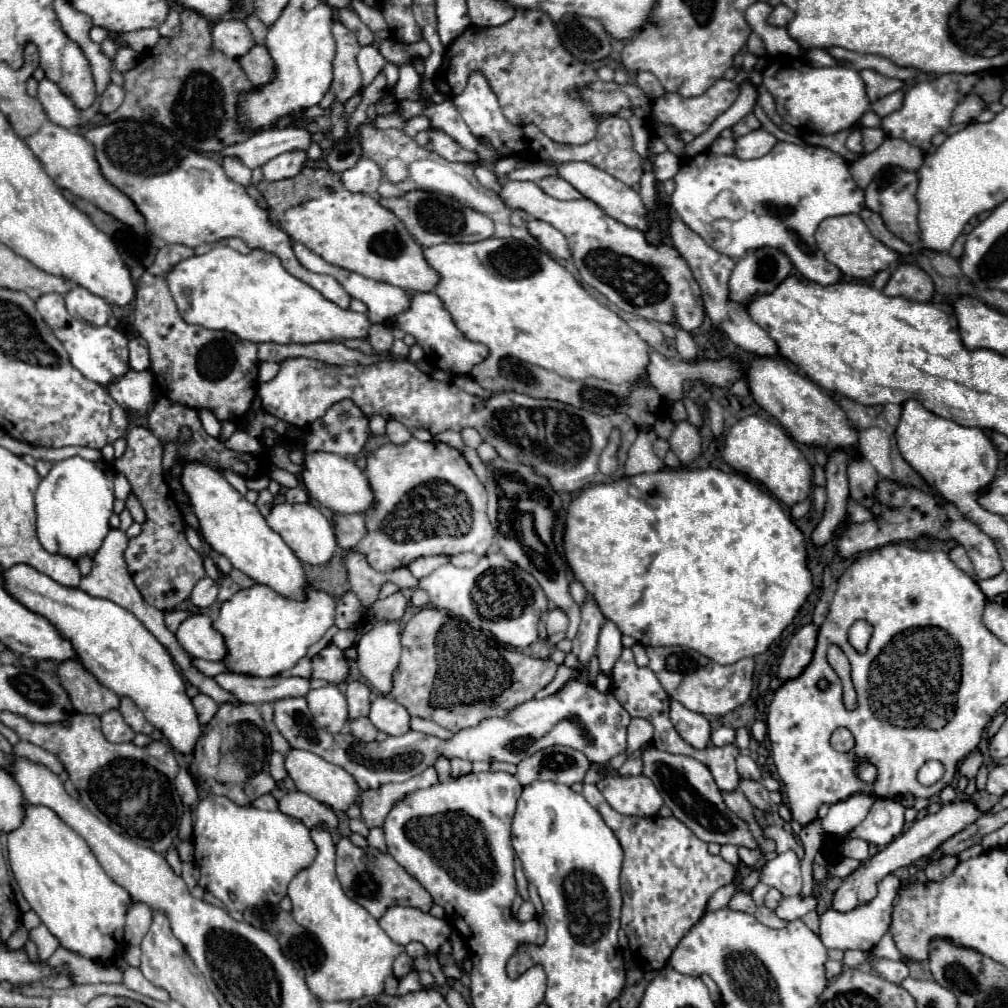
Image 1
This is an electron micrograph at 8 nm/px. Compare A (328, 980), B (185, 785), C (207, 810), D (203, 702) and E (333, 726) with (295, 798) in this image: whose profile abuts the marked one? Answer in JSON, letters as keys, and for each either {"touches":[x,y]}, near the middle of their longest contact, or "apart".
{"A":{"touches":[321,827]},"B":"apart","C":{"touches":[294,818]},"D":"apart","E":"apart"}

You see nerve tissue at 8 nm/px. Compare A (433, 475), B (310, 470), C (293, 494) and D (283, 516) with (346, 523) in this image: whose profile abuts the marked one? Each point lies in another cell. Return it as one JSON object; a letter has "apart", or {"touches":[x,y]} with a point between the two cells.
{"A":{"touches":[366,530]},"B":{"touches":[347,513]},"C":"apart","D":{"touches":[334,532]}}

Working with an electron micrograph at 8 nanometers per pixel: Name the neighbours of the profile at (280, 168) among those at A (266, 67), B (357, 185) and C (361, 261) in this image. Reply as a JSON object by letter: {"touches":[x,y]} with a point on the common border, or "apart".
{"A":"apart","B":"apart","C":{"touches":[285,178]}}

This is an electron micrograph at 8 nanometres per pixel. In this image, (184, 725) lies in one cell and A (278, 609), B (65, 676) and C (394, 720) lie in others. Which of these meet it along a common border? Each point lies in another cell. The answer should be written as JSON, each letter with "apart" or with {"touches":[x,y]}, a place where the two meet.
{"A":"apart","B":{"touches":[97,678]},"C":"apart"}

